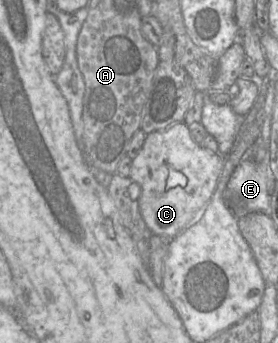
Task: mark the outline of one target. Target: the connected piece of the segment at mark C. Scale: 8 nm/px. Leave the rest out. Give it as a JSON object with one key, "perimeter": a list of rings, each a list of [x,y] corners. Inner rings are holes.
{"perimeter":[[[185,122],[173,123],[166,129],[146,135],[139,154],[133,159],[130,178],[141,187],[139,210],[153,235],[173,239],[189,227],[189,222],[197,212],[210,202],[225,157],[196,144]],[[170,170],[183,173],[187,178],[186,185],[166,189]]]}

